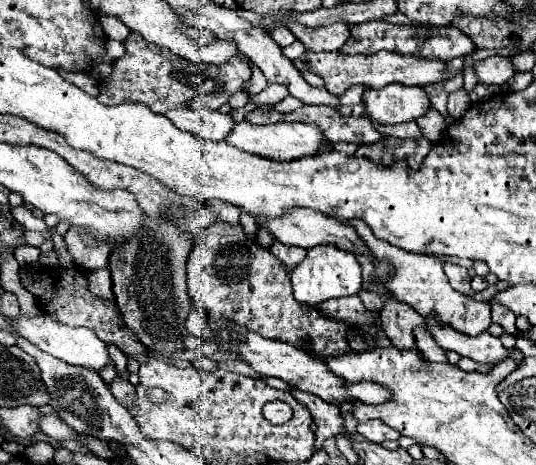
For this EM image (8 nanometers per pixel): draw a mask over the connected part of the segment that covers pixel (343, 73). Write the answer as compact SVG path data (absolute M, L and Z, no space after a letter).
M303 52L297 60L295 66L299 72L315 72L325 80L325 88L341 96L345 90L349 90L355 84L365 84L369 88L385 88L387 84L401 82L407 86L427 86L427 84L437 84L447 80L447 62L443 60L425 60L419 56L409 56L409 54L397 54L397 52L377 52L373 56L345 56L339 52Z

